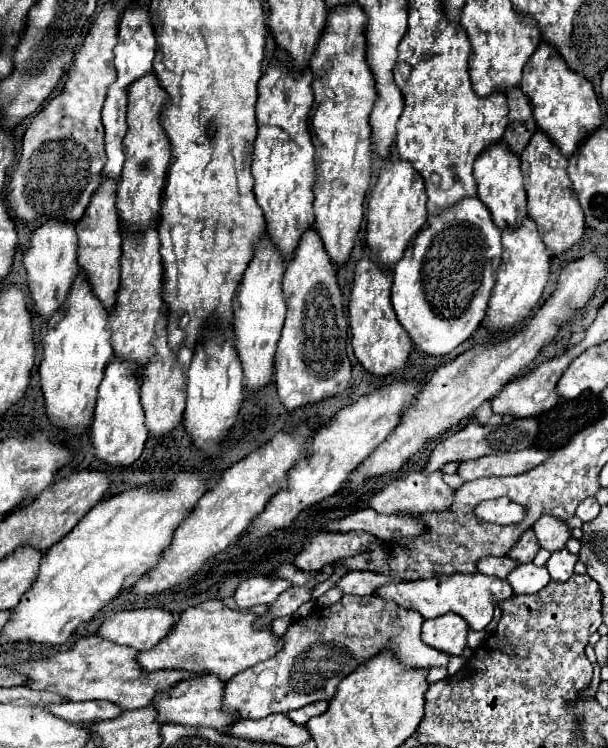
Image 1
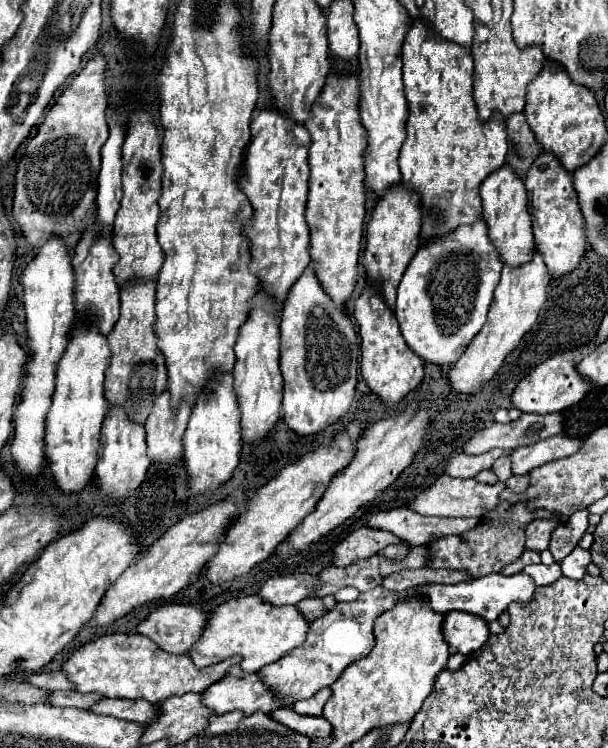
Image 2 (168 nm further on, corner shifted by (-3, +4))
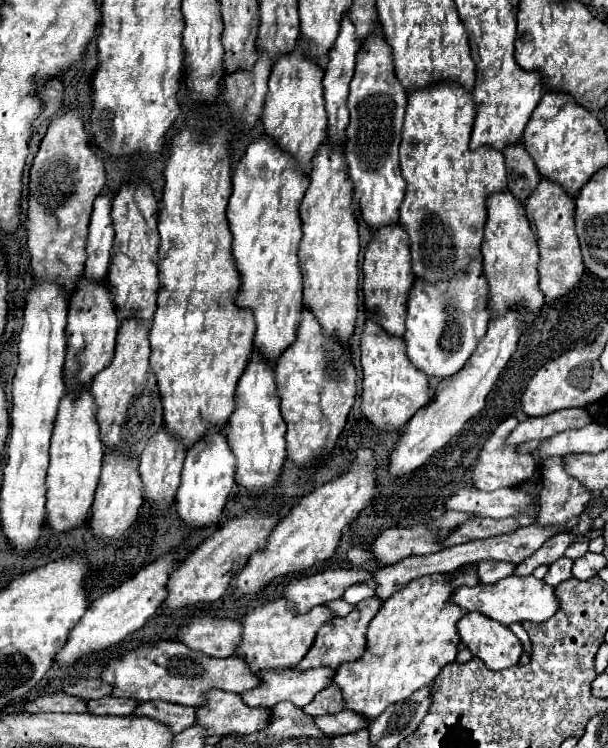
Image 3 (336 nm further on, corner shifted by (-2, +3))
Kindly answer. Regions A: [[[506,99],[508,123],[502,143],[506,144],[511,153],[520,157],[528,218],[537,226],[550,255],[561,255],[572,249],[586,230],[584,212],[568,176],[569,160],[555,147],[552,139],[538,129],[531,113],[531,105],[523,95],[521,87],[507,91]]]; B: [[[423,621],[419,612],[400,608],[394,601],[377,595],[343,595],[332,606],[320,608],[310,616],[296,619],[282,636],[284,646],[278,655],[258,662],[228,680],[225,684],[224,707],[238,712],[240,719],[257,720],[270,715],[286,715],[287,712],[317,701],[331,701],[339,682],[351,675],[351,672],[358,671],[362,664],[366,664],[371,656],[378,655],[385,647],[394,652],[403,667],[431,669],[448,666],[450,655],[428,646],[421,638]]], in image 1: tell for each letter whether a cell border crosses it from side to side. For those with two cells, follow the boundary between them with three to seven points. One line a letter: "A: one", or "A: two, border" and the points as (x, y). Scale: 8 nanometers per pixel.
A: two, border (537, 128), (528, 142), (520, 156)
B: one

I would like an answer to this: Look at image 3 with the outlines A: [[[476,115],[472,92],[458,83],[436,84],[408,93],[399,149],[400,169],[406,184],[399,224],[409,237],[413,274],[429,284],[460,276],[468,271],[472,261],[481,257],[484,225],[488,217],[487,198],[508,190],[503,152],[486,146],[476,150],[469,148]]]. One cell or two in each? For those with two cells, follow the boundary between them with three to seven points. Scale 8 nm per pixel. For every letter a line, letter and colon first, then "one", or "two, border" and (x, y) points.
A: one

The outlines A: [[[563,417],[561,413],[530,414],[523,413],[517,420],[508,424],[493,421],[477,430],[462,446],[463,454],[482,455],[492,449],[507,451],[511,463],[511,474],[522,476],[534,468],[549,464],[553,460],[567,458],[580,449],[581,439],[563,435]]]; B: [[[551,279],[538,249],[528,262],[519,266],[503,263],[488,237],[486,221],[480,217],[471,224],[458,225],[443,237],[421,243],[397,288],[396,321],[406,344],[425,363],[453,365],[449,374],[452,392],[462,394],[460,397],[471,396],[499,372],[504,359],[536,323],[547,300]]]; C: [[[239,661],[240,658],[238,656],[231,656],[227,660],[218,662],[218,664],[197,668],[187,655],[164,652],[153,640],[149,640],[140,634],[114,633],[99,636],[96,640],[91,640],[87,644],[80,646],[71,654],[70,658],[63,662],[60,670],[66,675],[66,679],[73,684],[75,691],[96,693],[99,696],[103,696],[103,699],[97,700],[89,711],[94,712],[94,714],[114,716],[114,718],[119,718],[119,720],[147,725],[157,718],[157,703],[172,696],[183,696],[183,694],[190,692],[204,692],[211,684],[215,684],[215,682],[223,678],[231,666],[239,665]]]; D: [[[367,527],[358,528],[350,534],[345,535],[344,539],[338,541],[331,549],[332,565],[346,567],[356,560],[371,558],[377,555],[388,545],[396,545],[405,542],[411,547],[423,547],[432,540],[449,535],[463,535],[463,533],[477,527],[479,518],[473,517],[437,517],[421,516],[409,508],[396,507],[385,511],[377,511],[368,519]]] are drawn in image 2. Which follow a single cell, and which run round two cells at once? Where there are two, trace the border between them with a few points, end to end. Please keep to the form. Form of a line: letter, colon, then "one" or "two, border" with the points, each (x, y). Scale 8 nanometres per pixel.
A: two, border (561, 434), (552, 435), (525, 446), (515, 447), (508, 453)
B: two, border (503, 263), (498, 283), (493, 289), (485, 321), (453, 365)
C: two, border (103, 698), (135, 699), (141, 697), (156, 705)
D: two, border (367, 527), (387, 530), (403, 541)

